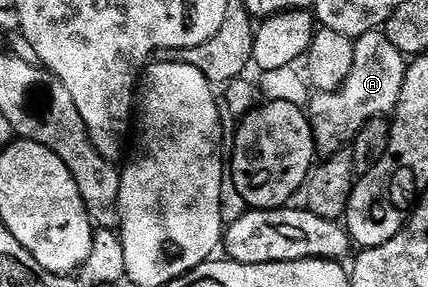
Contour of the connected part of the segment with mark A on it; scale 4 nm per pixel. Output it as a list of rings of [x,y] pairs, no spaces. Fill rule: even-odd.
[[[383,30],[366,32],[355,38],[354,64],[343,87],[333,92],[315,92],[309,98],[306,112],[317,152],[324,157],[332,156],[351,144],[369,119],[393,114],[400,102],[407,66],[405,54],[394,47]]]

